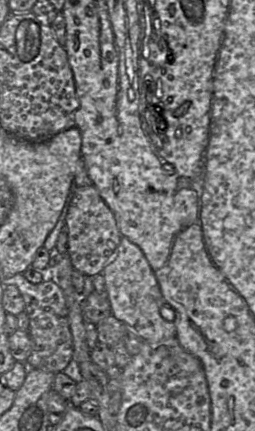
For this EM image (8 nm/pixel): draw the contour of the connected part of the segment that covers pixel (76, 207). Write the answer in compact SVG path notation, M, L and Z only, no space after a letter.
M94 185L77 188L66 215L65 226L68 233L67 255L74 270L90 277L100 274L116 256L122 235L114 213Z

